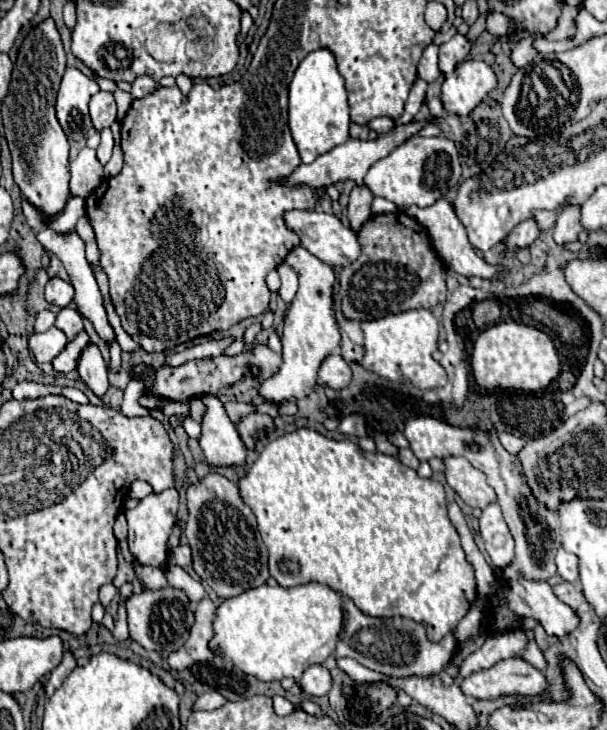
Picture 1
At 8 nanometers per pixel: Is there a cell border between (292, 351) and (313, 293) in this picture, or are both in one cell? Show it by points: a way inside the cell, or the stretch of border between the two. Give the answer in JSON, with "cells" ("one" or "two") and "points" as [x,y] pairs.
{"cells":"one","points":[[301,306]]}

